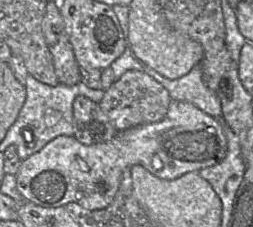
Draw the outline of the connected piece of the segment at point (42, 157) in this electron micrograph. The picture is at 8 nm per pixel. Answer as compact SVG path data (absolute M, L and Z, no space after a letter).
M172 99L161 121L118 131L111 140L104 143L85 145L74 136L57 136L21 162L16 174L16 187L25 201L41 207L60 207L74 202L88 210L104 209L113 202L123 172L133 165L143 166L158 178L173 180L188 172L200 171L220 163L226 152L227 138L218 118L206 114L192 103Z

